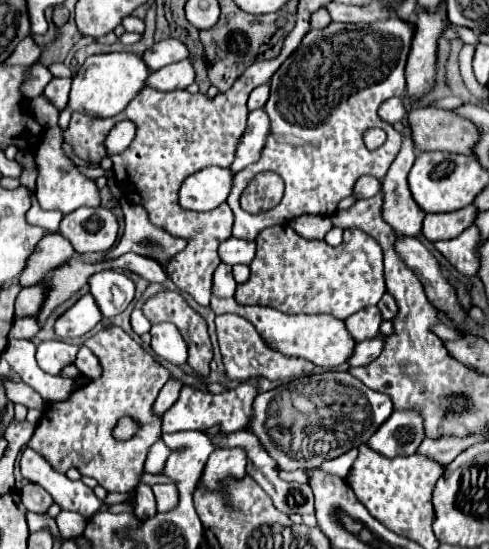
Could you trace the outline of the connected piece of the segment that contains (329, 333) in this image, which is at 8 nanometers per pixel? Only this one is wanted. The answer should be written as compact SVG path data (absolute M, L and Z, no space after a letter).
M211 297L211 309L215 311L215 315L223 315L223 313L239 313L245 319L249 319L259 335L265 339L265 343L271 349L277 349L289 357L303 357L319 367L337 367L341 363L345 363L355 349L355 339L349 335L345 321L333 317L333 315L285 315L277 309L271 307L239 307L239 303L229 297L229 299L219 299L219 297Z

